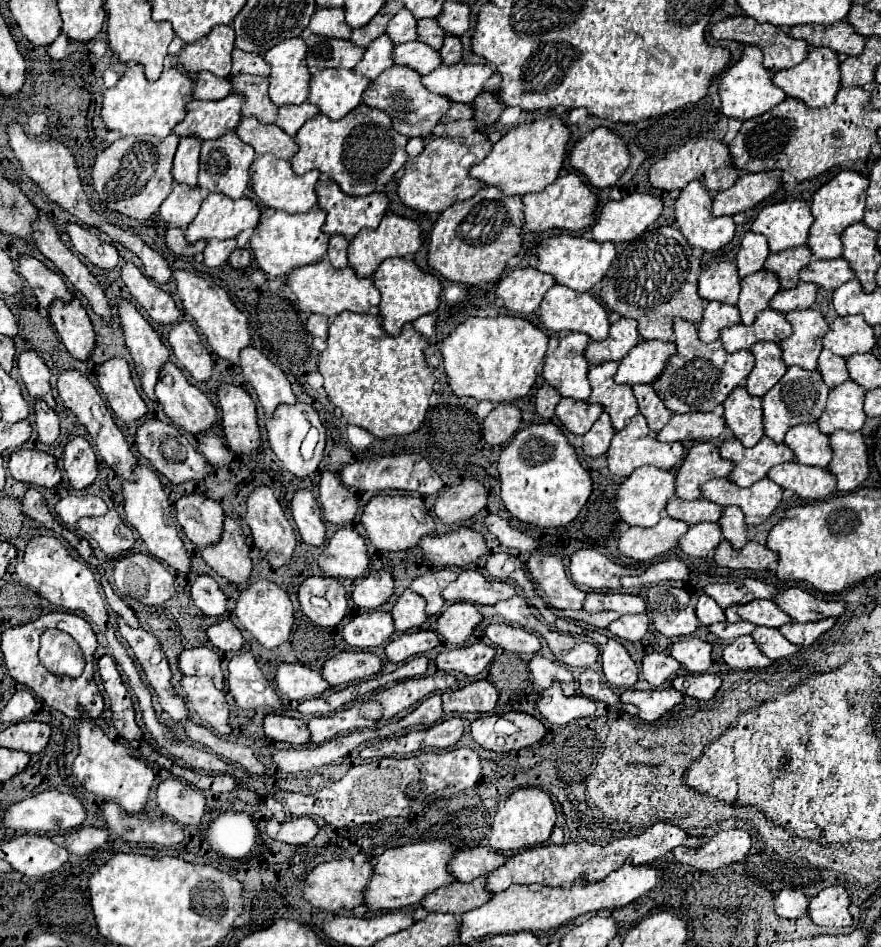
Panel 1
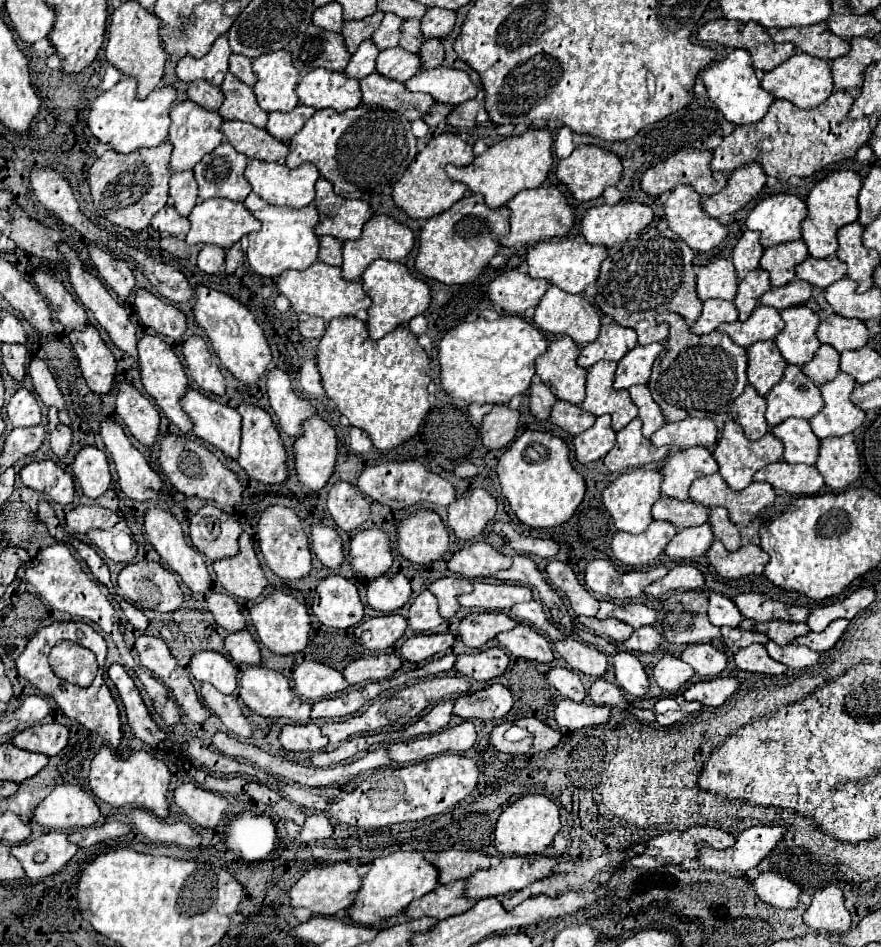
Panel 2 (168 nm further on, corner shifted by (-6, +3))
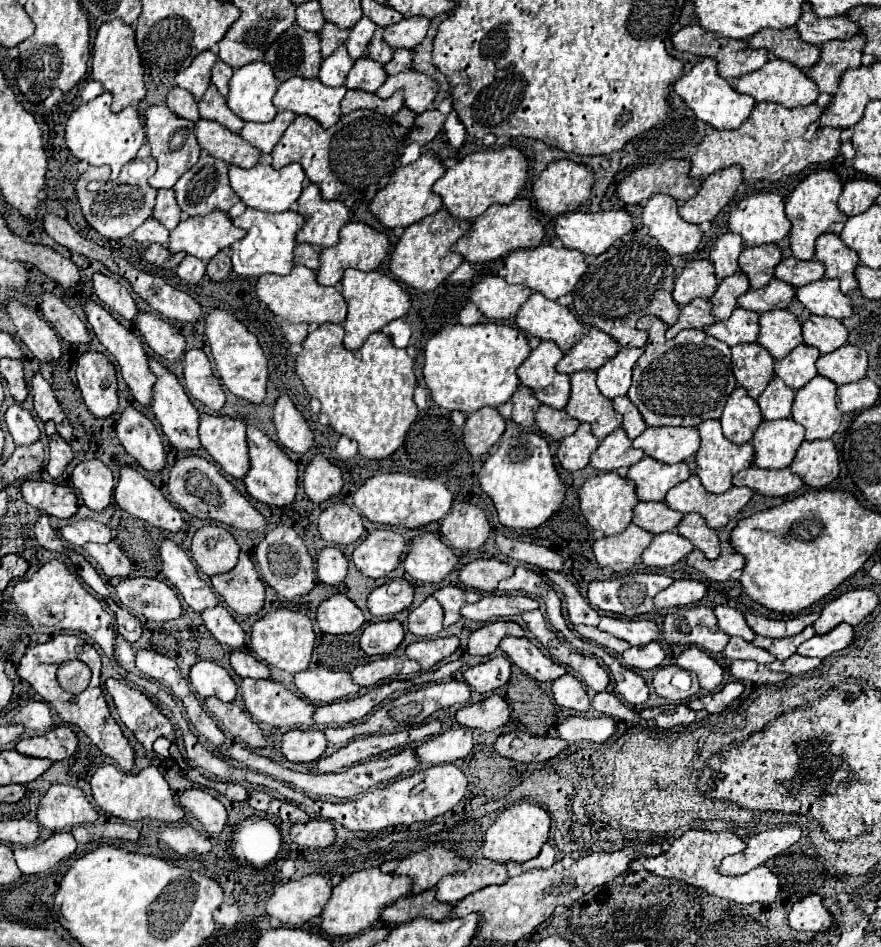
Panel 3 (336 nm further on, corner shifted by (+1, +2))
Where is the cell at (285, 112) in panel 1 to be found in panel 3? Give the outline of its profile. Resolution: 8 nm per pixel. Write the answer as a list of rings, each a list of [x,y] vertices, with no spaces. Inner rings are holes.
[[[278,112],[274,116],[272,122],[266,124],[256,124],[256,122],[246,122],[244,128],[240,130],[240,136],[252,144],[254,148],[258,148],[262,154],[270,154],[272,148],[278,144],[278,140],[282,138],[284,130],[288,128],[288,124],[296,118],[294,112]]]

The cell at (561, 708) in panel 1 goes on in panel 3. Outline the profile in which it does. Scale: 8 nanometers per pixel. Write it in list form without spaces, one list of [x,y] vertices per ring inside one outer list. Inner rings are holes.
[[[572,716],[558,726],[560,738],[570,744],[584,742],[584,740],[592,744],[604,744],[614,732],[616,732],[616,722],[608,716],[602,718]]]

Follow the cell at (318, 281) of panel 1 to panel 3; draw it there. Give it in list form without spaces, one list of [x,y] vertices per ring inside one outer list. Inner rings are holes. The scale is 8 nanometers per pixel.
[[[294,266],[290,274],[276,276],[276,274],[262,274],[256,282],[256,296],[260,302],[264,302],[272,314],[280,316],[288,322],[334,322],[340,324],[346,318],[346,302],[342,294],[334,286],[320,286],[316,282],[316,272],[310,268]]]

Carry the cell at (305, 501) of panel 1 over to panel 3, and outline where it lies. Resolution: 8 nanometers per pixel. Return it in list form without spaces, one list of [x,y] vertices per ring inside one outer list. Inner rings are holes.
[[[334,546],[324,548],[318,554],[316,566],[318,566],[318,580],[328,584],[328,586],[342,584],[344,578],[346,578],[346,572],[348,572],[346,556],[338,548],[334,548]]]

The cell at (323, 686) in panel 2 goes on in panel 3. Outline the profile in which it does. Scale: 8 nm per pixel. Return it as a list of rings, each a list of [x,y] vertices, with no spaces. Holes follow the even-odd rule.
[[[308,668],[298,672],[294,684],[300,694],[316,704],[330,704],[360,694],[360,686],[354,684],[348,672],[334,672],[326,668]]]

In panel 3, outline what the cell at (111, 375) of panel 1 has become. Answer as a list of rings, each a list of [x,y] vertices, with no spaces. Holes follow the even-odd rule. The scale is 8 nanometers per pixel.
[[[132,406],[126,408],[116,422],[116,434],[124,450],[146,470],[162,472],[166,468],[166,450],[156,426]]]

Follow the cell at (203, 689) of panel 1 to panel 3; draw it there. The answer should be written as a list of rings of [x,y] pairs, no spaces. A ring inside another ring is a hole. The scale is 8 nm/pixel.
[[[206,698],[206,708],[220,722],[220,726],[226,732],[240,738],[250,748],[264,748],[266,746],[268,740],[264,736],[264,732],[234,702],[222,702],[218,698]]]

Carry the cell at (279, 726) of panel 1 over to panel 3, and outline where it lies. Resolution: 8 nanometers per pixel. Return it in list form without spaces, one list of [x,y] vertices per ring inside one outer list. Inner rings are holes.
[[[290,730],[282,740],[282,754],[290,762],[314,762],[326,750],[326,736],[320,730]]]

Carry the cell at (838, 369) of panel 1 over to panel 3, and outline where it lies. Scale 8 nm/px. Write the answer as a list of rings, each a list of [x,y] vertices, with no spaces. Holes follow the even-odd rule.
[[[800,344],[788,356],[774,362],[774,374],[782,378],[792,390],[798,390],[818,374],[814,366],[818,356],[820,352],[816,348],[810,348],[808,344]]]

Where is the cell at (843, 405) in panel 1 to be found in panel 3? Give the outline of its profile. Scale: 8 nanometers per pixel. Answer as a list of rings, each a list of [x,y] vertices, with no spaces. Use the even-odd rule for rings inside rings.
[[[816,376],[796,390],[792,420],[804,426],[806,440],[830,438],[842,420],[842,412],[836,408],[836,384],[828,378]]]

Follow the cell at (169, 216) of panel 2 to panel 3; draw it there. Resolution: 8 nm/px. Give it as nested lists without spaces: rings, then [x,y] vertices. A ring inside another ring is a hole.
[[[148,218],[140,228],[136,228],[132,232],[132,238],[138,242],[138,244],[162,244],[162,246],[168,246],[168,238],[170,238],[170,232],[166,232],[166,228],[162,228],[162,224],[158,224],[158,220],[154,218]]]

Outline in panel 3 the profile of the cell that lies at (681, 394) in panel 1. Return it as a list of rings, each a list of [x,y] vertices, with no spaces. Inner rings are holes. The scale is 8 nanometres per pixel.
[[[644,316],[644,318],[638,320],[638,330],[648,332],[648,342],[646,342],[646,346],[644,346],[644,354],[638,358],[638,362],[636,362],[636,366],[634,366],[632,386],[630,386],[630,390],[628,390],[626,396],[628,396],[628,398],[634,402],[634,406],[640,410],[646,426],[694,426],[694,428],[696,428],[696,426],[700,426],[702,422],[706,422],[706,420],[710,420],[710,418],[720,418],[720,416],[722,416],[722,410],[724,410],[724,404],[726,404],[726,400],[728,400],[728,396],[730,396],[730,392],[736,388],[736,378],[734,378],[734,374],[732,374],[732,368],[730,368],[730,346],[724,344],[724,342],[718,342],[716,338],[710,338],[708,334],[704,334],[704,330],[682,330],[682,332],[678,332],[678,336],[676,336],[674,340],[666,340],[666,336],[664,336],[666,328],[668,328],[668,324],[664,324],[662,320],[658,320],[658,318],[654,318],[654,316]]]

